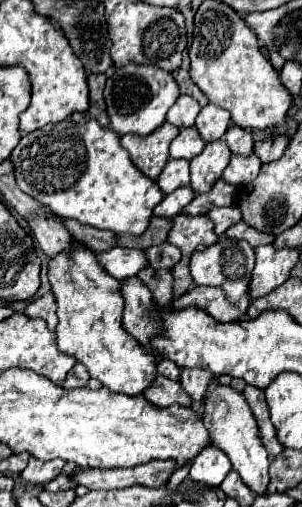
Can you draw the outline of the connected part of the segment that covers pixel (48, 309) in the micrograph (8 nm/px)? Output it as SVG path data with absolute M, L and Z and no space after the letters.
M48 292L46 296L42 296L38 300L32 300L26 306L24 314L30 316L30 318L44 318L48 322L48 328L52 328L52 332L56 330L58 318L56 318L56 300L54 300L52 292Z

